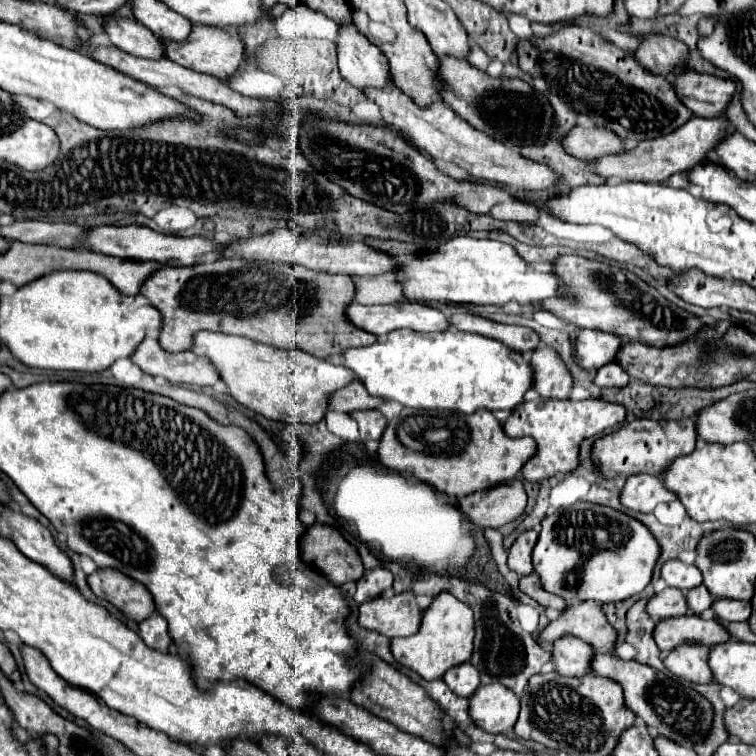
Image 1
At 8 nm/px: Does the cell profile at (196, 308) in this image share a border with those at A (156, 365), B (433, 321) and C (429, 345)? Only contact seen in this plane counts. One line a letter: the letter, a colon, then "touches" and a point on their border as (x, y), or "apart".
A: touches (170, 351)
B: touches (355, 325)
C: touches (360, 346)

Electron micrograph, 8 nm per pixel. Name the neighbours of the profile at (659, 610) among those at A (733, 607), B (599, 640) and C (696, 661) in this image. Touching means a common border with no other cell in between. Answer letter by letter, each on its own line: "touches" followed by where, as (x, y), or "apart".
A: apart
B: apart
C: apart

